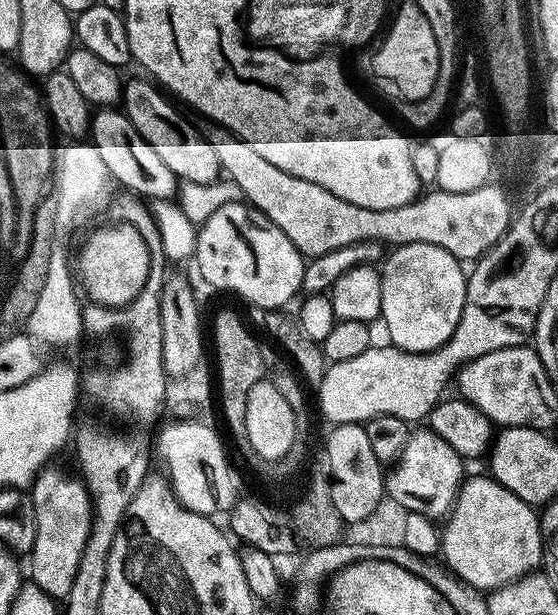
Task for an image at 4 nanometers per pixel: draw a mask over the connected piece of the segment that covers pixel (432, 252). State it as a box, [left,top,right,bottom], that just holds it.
[381,242,464,354]

